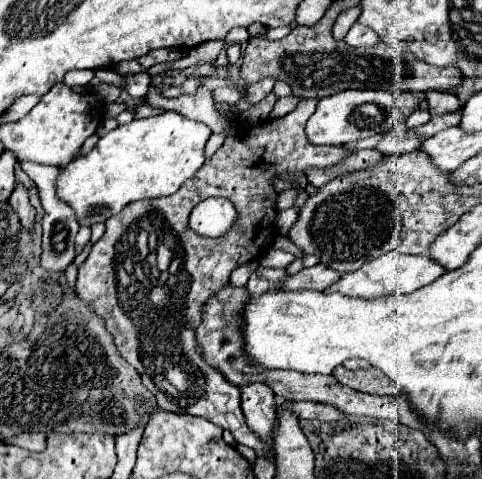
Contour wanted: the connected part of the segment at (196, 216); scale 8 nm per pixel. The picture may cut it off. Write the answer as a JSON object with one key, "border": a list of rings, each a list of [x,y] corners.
{"border":[[[210,197],[198,203],[190,215],[190,227],[204,237],[220,237],[236,221],[236,209],[228,199]]]}

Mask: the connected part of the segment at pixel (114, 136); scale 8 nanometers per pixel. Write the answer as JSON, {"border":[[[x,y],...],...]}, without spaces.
{"border":[[[176,111],[118,125],[100,137],[88,155],[74,159],[60,171],[56,195],[74,209],[78,225],[92,227],[94,223],[104,223],[128,203],[176,193],[202,167],[204,145],[210,135],[208,125],[186,119]]]}

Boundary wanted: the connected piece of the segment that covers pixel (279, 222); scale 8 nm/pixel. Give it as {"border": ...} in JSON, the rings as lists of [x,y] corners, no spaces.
{"border":[[[290,207],[290,209],[286,209],[286,211],[280,211],[280,213],[276,215],[276,229],[278,229],[282,235],[286,235],[286,233],[288,233],[288,227],[292,227],[296,215],[298,215],[298,209],[296,209],[296,207]]]}

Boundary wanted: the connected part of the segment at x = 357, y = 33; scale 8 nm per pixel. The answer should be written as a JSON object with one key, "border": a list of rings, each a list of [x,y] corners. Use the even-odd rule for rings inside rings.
{"border":[[[354,23],[344,41],[352,47],[372,47],[380,41],[380,37],[370,27],[366,27],[362,23]]]}

